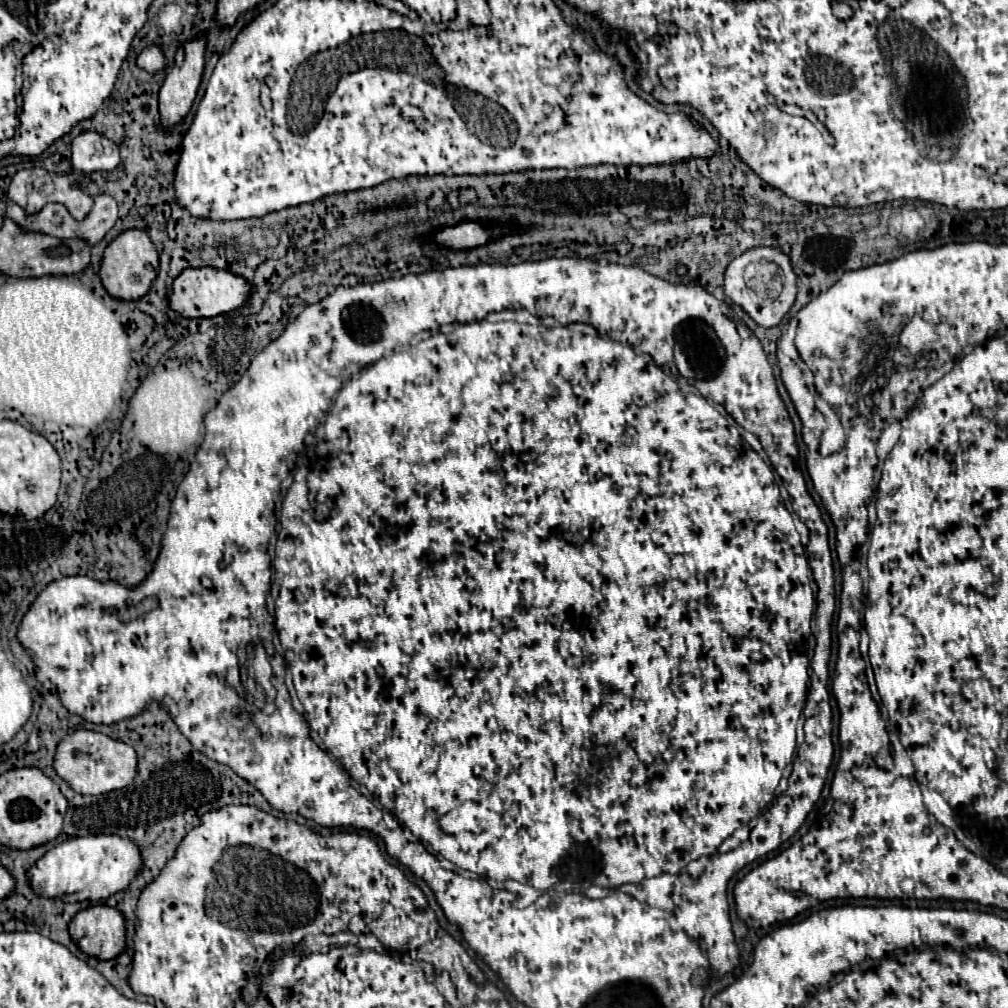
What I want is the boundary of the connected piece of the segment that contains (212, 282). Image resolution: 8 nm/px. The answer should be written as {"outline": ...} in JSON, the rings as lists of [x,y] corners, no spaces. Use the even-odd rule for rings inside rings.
{"outline":[[[186,268],[174,278],[170,286],[168,306],[184,318],[212,318],[242,306],[248,296],[248,282],[240,280],[240,276],[232,276],[232,272],[224,272],[218,268]]]}

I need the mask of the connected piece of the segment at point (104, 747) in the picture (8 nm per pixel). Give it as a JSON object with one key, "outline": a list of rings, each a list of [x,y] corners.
{"outline":[[[76,730],[64,736],[54,754],[54,770],[56,774],[70,784],[70,788],[78,794],[106,794],[110,790],[124,788],[132,782],[136,774],[136,754],[134,748],[108,738],[100,732]]]}

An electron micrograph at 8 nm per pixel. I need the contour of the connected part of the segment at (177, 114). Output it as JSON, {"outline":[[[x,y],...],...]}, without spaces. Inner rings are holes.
{"outline":[[[202,36],[178,48],[176,64],[160,88],[162,130],[172,130],[190,112],[204,70],[204,48],[206,42]]]}

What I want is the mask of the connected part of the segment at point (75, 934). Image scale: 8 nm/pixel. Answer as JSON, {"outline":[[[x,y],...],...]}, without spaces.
{"outline":[[[98,904],[80,910],[68,930],[74,944],[96,960],[116,958],[124,950],[124,918],[116,908]]]}

